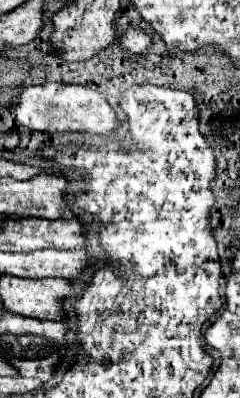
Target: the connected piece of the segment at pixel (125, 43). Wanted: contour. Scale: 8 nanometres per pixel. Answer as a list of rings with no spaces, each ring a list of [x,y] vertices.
[[[129,28],[125,32],[125,36],[119,40],[119,44],[127,50],[131,50],[133,54],[145,54],[149,48],[151,48],[151,36],[141,30],[141,28]]]

